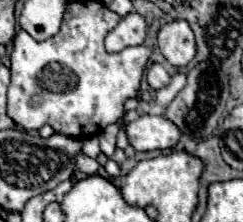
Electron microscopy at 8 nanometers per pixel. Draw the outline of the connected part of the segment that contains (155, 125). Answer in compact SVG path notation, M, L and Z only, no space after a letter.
M141 114L135 122L127 124L127 136L129 136L129 144L135 150L151 152L151 150L173 148L179 142L181 132L165 116Z

